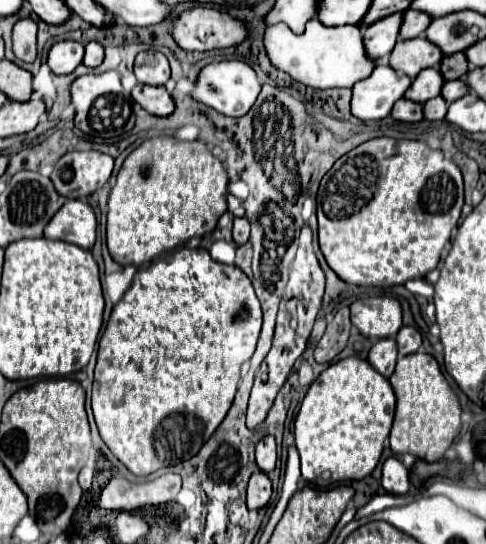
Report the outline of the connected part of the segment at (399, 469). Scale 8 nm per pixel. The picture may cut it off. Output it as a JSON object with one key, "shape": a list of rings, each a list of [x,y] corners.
{"shape":[[[388,457],[382,467],[382,487],[392,495],[404,495],[410,488],[409,470],[398,457]]]}

